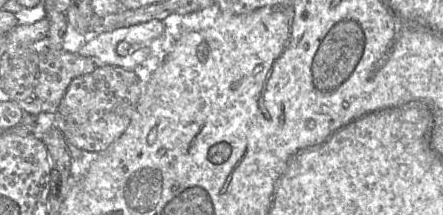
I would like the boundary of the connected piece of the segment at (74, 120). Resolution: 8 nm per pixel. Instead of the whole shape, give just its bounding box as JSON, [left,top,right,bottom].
[55,65,143,152]

